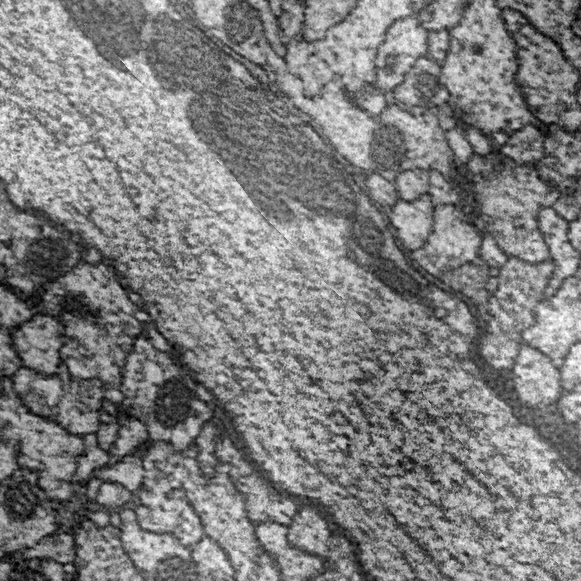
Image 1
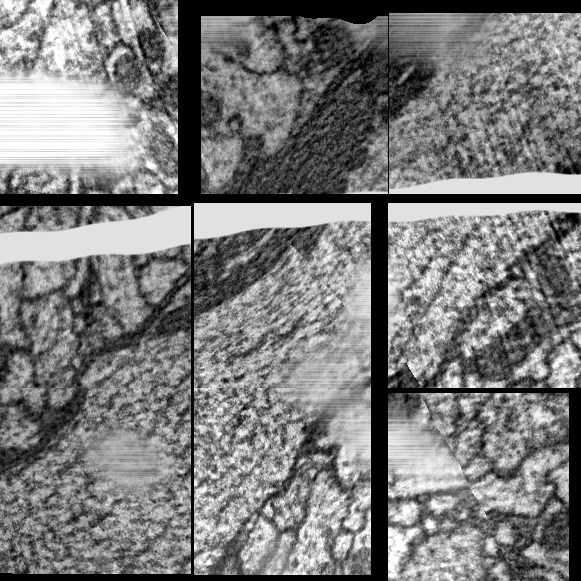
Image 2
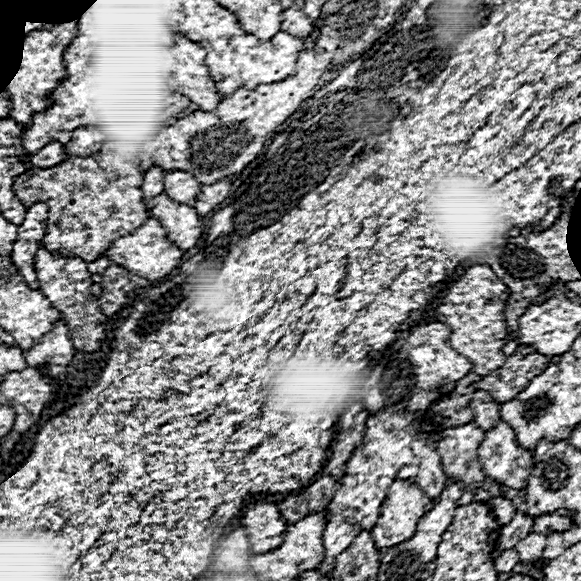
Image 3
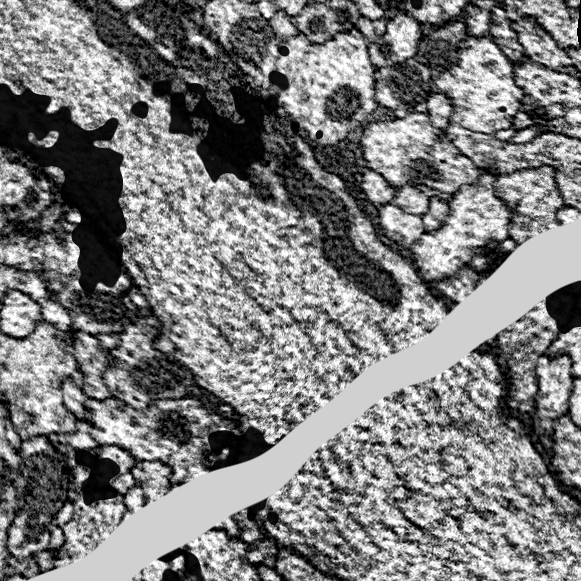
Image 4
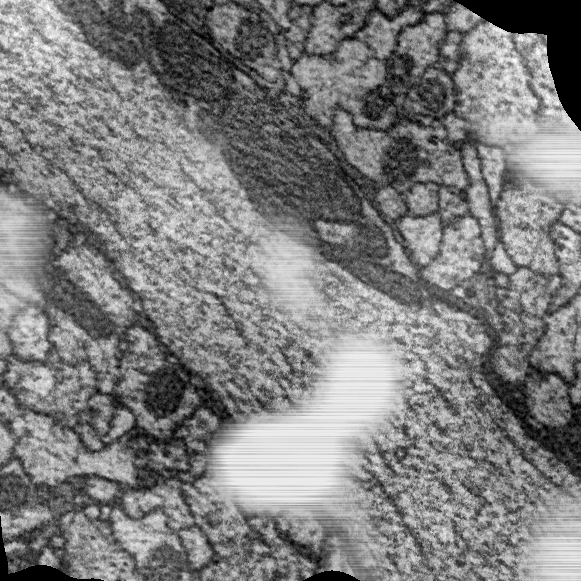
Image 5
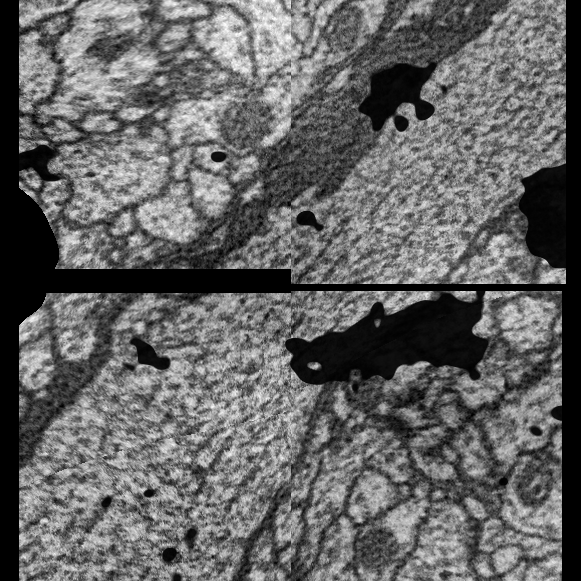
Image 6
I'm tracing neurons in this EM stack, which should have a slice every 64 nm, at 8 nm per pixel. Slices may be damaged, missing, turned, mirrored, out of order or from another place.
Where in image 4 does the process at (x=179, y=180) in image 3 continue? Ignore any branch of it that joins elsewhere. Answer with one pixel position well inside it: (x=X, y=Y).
(x=414, y=201)

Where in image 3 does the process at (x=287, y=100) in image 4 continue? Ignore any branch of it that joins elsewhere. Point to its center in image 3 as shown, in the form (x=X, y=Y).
(x=237, y=62)

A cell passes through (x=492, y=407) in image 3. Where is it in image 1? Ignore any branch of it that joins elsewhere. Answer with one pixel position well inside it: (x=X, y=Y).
(x=109, y=428)

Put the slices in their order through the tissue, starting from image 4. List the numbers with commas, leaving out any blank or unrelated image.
4, 2, 5, 1, 6, 3

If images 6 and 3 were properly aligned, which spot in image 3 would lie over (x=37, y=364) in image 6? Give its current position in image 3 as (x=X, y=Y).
(x=55, y=356)

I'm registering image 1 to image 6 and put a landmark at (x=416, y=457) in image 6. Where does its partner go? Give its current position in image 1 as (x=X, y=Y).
(x=130, y=478)

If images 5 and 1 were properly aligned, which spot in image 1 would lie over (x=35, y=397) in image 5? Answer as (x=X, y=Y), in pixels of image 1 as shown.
(x=44, y=408)

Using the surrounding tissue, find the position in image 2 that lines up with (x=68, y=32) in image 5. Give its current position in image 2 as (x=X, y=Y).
(x=503, y=18)

